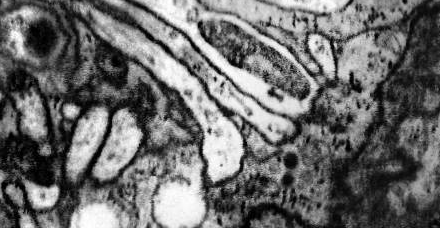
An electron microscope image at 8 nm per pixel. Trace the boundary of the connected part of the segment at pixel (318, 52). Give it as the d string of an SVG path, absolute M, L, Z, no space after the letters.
M311 32L307 36L306 45L311 58L321 68L321 76L323 76L321 80L333 86L335 84L335 54L333 54L332 41L318 32Z

